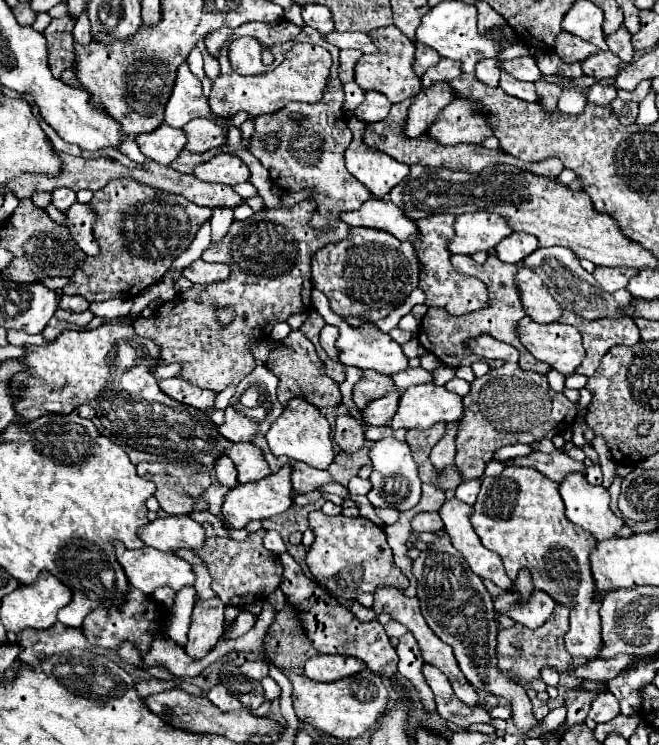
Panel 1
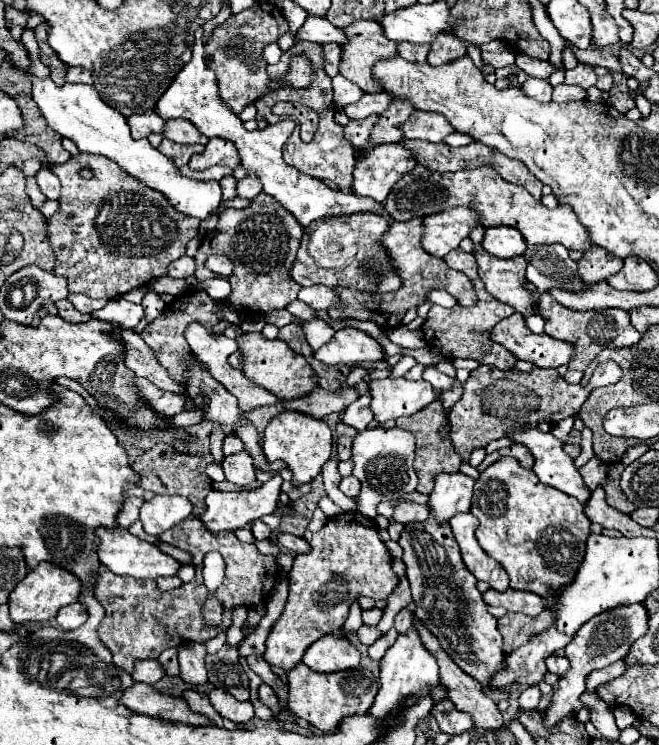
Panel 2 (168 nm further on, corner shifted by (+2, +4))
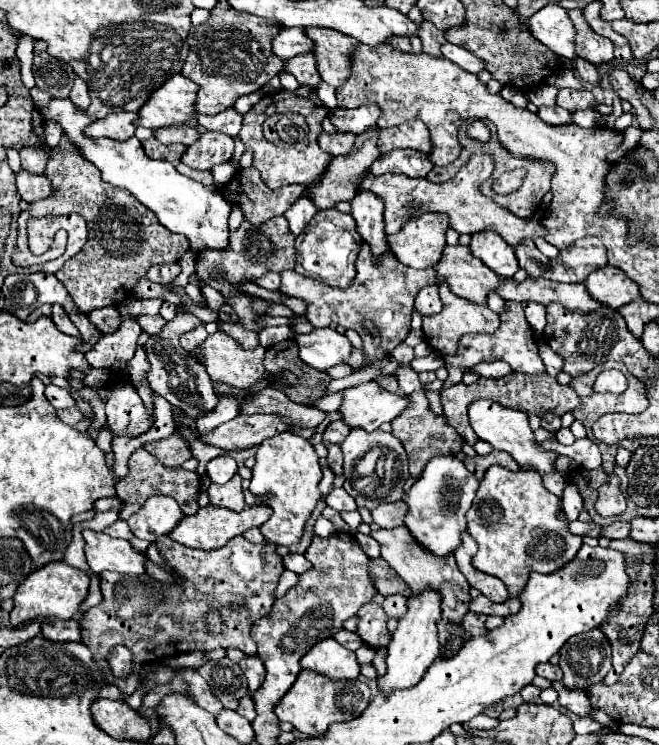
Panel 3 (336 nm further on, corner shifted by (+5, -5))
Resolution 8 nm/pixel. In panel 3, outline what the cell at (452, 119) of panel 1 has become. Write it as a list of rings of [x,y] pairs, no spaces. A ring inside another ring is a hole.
[[[412,119],[410,123],[402,123],[398,127],[380,129],[378,135],[378,149],[382,155],[394,149],[414,149],[426,153],[430,151],[430,147],[430,131],[420,119]]]

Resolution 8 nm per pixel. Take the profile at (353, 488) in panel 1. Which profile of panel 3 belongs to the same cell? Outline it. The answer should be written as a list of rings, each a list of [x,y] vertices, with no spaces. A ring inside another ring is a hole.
[[[332,489],[326,495],[326,505],[332,507],[334,511],[356,511],[356,501],[354,497],[350,497],[344,489]]]

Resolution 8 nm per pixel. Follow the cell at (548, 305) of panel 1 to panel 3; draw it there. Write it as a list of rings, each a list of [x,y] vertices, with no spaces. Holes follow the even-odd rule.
[[[446,245],[434,269],[438,283],[446,283],[454,295],[480,305],[484,305],[486,295],[500,285],[500,277],[470,255],[470,249],[464,245]]]

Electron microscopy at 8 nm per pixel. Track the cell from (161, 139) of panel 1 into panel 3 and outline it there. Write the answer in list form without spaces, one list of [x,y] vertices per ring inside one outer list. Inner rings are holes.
[[[112,113],[112,115],[106,115],[104,119],[94,121],[90,127],[86,127],[86,135],[90,135],[92,139],[110,137],[110,139],[124,141],[134,135],[136,119],[138,119],[138,113]]]

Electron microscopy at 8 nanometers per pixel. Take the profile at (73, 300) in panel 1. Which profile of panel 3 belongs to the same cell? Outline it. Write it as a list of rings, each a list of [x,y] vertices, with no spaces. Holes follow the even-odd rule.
[[[102,307],[98,311],[92,311],[88,315],[88,319],[102,331],[102,333],[114,333],[118,331],[120,323],[122,323],[122,315],[118,311],[118,307]]]

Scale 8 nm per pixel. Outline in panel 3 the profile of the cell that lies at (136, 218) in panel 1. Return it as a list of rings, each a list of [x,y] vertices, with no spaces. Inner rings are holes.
[[[62,135],[60,143],[52,149],[44,173],[54,183],[58,195],[32,203],[26,211],[20,213],[12,263],[18,267],[36,265],[36,257],[28,251],[26,243],[26,223],[30,217],[64,215],[70,211],[80,213],[88,223],[90,237],[84,249],[68,259],[60,271],[56,271],[56,277],[64,283],[82,313],[88,315],[94,309],[116,305],[118,301],[130,297],[134,285],[140,277],[146,275],[148,267],[158,263],[176,263],[190,249],[184,235],[176,235],[162,227],[156,215],[138,199],[134,199],[134,195],[104,183],[100,179],[100,171],[88,159],[78,155],[78,147],[74,147],[66,135]]]

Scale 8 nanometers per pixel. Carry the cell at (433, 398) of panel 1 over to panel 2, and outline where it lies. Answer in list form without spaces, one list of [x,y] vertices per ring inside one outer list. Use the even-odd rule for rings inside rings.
[[[385,378],[385,380],[373,380],[371,382],[371,410],[375,414],[375,420],[379,424],[387,420],[397,420],[401,416],[411,416],[423,410],[427,404],[435,402],[439,398],[439,392],[433,390],[433,386],[425,380],[407,380],[407,378]]]

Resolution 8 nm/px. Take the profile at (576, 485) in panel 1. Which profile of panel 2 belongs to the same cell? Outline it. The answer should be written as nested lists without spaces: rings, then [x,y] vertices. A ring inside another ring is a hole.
[[[517,428],[517,430],[513,430],[513,432],[509,434],[509,438],[511,438],[513,442],[525,444],[525,446],[533,452],[533,456],[535,456],[535,466],[533,466],[533,470],[535,470],[535,474],[539,476],[539,480],[541,480],[543,484],[547,484],[547,486],[551,486],[551,488],[557,488],[557,490],[561,490],[561,492],[577,498],[583,506],[587,506],[589,496],[591,496],[591,490],[583,484],[583,478],[581,478],[577,466],[573,464],[573,458],[563,452],[563,442],[561,442],[559,438],[555,438],[551,432],[543,434],[543,432],[539,432],[537,428]]]

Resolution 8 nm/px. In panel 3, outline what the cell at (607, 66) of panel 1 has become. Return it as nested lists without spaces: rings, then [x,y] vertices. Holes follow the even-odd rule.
[[[560,89],[556,95],[556,105],[574,113],[574,111],[584,111],[590,109],[594,103],[594,95],[592,91],[572,91],[572,89]]]

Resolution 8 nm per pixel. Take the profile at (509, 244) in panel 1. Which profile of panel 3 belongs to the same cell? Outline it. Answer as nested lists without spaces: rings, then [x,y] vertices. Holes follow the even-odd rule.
[[[478,231],[470,235],[470,251],[478,257],[486,267],[498,273],[504,279],[512,279],[518,269],[518,259],[514,249],[500,239],[498,233],[492,231]]]

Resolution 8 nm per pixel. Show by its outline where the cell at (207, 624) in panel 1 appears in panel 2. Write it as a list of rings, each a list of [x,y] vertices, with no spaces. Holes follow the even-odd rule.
[[[189,642],[187,648],[179,648],[179,666],[181,666],[179,676],[189,684],[207,682],[205,656],[207,656],[205,642]]]

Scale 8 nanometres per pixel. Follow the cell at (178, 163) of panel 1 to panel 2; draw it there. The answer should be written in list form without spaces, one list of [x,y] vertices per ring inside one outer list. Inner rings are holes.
[[[163,138],[163,142],[159,144],[159,152],[165,154],[167,158],[173,158],[173,164],[177,168],[185,166],[189,162],[189,158],[193,154],[199,154],[201,150],[205,150],[205,146],[199,146],[199,144],[193,144],[193,146],[183,146],[183,144],[175,144],[175,142],[169,142],[167,138]]]

